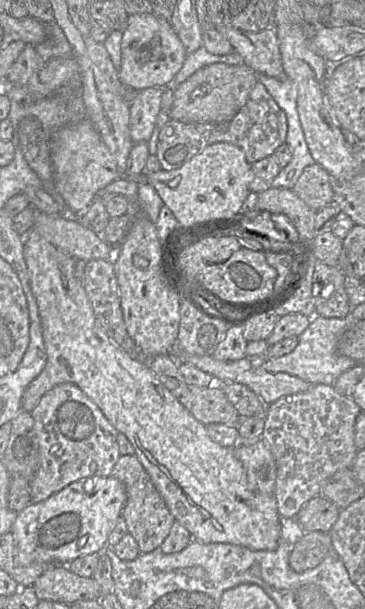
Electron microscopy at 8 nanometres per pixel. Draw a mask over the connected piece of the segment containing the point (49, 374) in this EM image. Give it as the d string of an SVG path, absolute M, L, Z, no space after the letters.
M33 230L23 238L23 256L31 291L37 302L47 362L43 371L25 389L21 400L22 411L30 413L55 386L75 384L96 403L114 428L128 438L167 508L175 520L190 532L192 540L205 544L230 543L252 550L275 550L281 537L281 517L274 493L264 494L253 488L233 447L224 447L213 441L205 425L177 400L149 368L132 359L108 338L95 318L82 282L74 275L76 259L59 251Z

